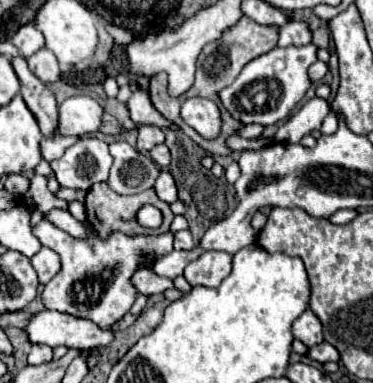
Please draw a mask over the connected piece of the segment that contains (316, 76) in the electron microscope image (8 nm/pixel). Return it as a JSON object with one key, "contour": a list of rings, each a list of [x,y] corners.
{"contour":[[[322,61],[312,63],[312,65],[310,65],[310,69],[308,69],[308,75],[310,75],[312,83],[318,83],[326,73],[328,73],[328,65],[326,65],[326,63],[322,63]]]}

